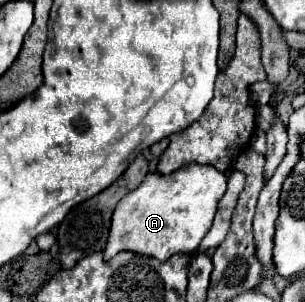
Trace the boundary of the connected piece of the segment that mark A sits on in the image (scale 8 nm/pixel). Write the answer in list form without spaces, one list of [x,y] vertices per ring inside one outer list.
[[[188,164],[168,176],[148,174],[142,184],[128,192],[112,214],[112,226],[104,248],[104,260],[122,250],[168,260],[178,252],[196,252],[200,240],[212,226],[218,200],[226,192],[226,176],[212,166]]]

